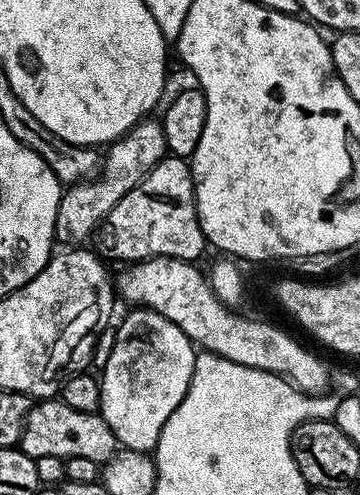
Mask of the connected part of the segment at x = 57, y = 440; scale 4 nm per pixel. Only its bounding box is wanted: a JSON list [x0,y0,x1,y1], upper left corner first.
[19,396,119,464]

